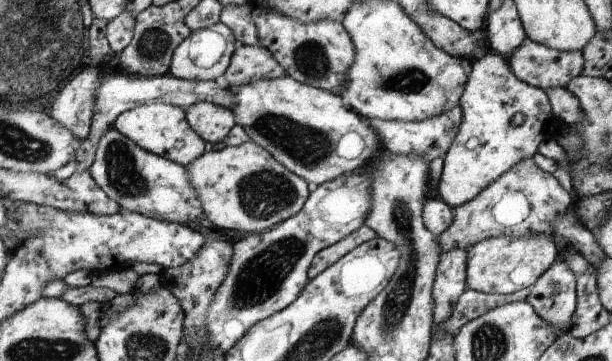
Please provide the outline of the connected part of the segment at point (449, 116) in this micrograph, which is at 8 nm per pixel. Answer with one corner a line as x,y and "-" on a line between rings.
459,105
451,109
449,113
424,119
423,121
399,121
372,118
373,127
382,140
384,150
391,151
395,155
423,155
427,163
434,159
446,157
451,147
454,146
455,138
458,137
463,121
463,108

